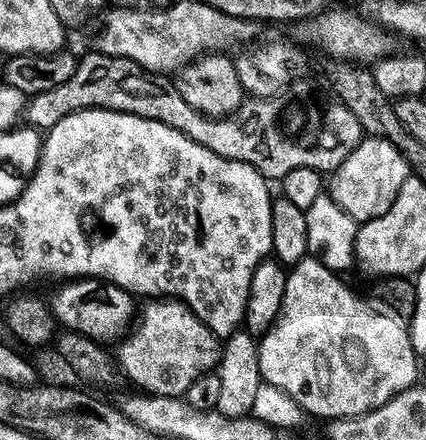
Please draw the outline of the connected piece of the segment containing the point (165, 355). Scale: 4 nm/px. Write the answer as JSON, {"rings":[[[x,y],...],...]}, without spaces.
{"rings":[[[156,298],[148,304],[145,308],[141,307],[138,312],[138,319],[135,321],[134,327],[119,341],[118,347],[120,347],[120,360],[118,356],[118,368],[121,373],[124,372],[137,384],[137,389],[143,390],[145,393],[151,394],[153,396],[178,396],[183,397],[187,393],[188,387],[193,384],[193,382],[202,375],[211,373],[213,369],[217,367],[218,364],[218,349],[221,347],[222,340],[221,337],[213,334],[208,327],[197,318],[197,316],[192,313],[190,309],[184,304],[181,304],[177,300],[171,298]]]}

